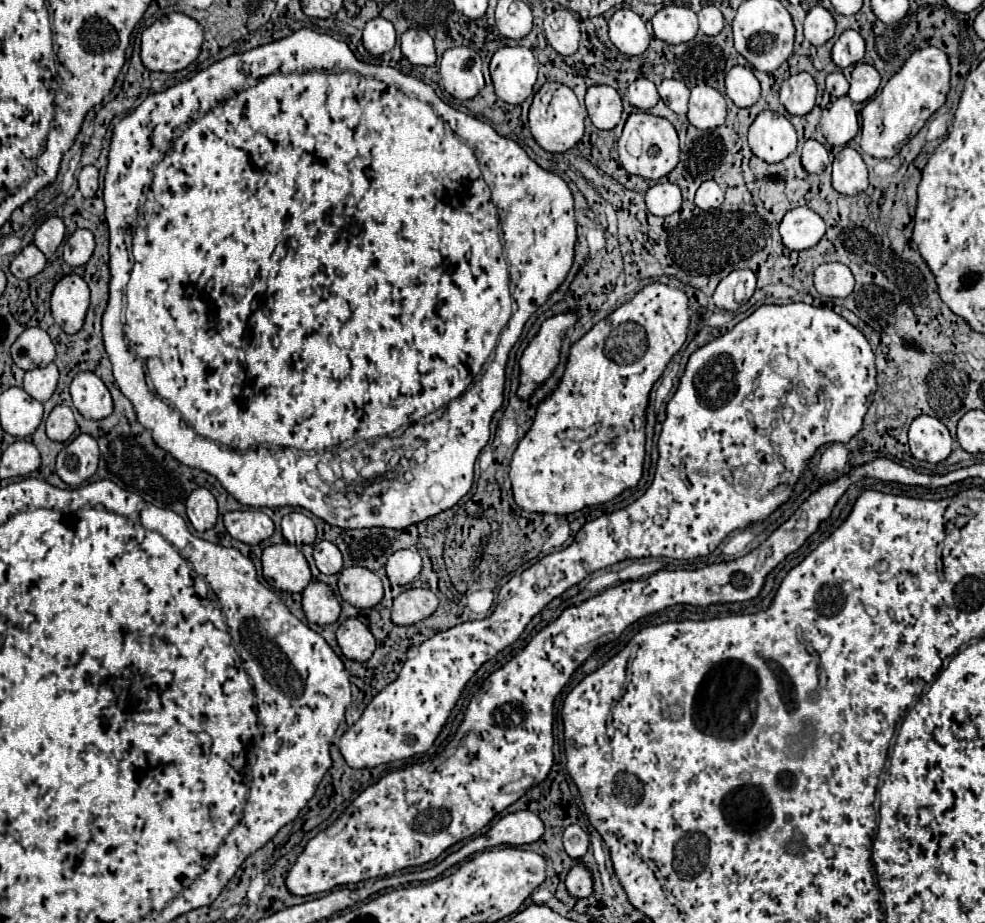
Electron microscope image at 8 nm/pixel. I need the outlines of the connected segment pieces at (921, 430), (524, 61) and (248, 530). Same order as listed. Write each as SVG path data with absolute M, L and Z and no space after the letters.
M920 415L912 421L908 431L908 443L912 455L928 463L944 461L952 451L950 431L942 421L930 415Z
M502 47L490 61L490 75L496 95L510 105L520 105L534 93L538 61L528 47Z
M258 509L228 511L224 515L224 525L234 539L248 545L258 545L260 541L268 539L274 533L272 519Z

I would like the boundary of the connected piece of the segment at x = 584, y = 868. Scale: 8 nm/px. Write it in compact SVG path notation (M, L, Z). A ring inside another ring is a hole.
M578 861L566 875L566 889L576 899L586 899L594 893L594 877L586 863Z

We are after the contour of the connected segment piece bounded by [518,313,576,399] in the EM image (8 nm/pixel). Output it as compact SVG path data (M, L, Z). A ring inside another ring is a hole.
M574 313L556 315L542 323L538 337L530 341L520 359L522 375L520 375L518 397L528 399L530 393L552 375L552 369L558 365L558 351L562 345L562 337L566 329L570 329L574 323L576 323Z

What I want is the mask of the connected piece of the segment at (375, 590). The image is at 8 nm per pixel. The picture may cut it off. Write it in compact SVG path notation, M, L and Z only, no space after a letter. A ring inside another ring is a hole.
M348 567L340 571L338 589L344 601L358 609L370 609L380 603L384 589L376 573L366 567Z

